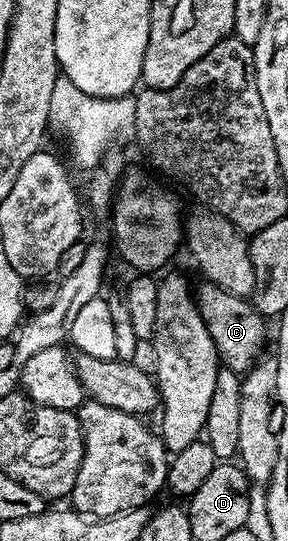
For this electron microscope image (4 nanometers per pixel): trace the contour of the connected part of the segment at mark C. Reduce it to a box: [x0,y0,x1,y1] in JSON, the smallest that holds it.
[196,280,266,376]

